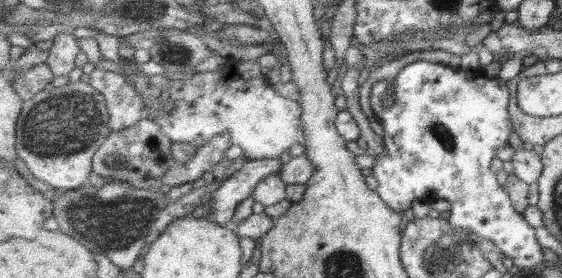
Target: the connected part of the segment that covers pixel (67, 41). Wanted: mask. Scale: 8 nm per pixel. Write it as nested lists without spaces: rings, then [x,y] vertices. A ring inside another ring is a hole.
[[[65,30],[57,34],[52,47],[48,50],[47,65],[55,76],[68,76],[74,70],[74,60],[80,54],[78,40],[72,31]]]

